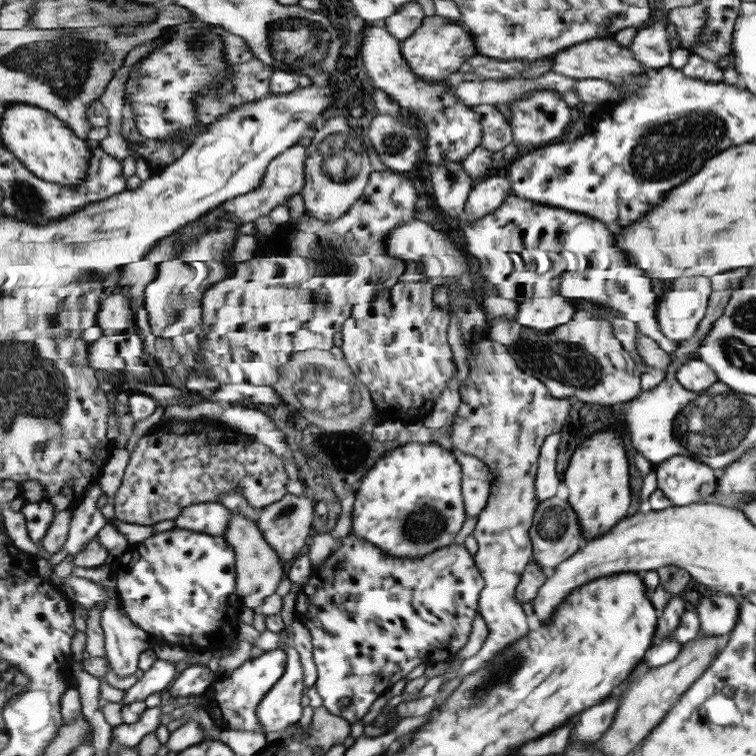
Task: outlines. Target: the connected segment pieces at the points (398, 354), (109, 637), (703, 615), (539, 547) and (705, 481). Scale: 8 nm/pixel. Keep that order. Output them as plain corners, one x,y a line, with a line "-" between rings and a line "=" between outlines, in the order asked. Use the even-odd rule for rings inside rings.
426,277
413,283
397,283
382,290
373,302
356,304
353,316
344,322
344,358
354,376
367,385
377,413
384,420
424,420
457,372
448,339
452,315
448,307
437,306
433,292
435,284
=
108,599
102,613
101,626
106,634
107,659
112,672
121,678
139,670
139,656
160,642
135,625
116,600
=
709,593
697,606
699,635
727,636
737,623
739,606
729,595
=
554,496
540,503
536,512
536,518
532,526
532,543
534,544
534,558
544,568
545,572
550,574
554,568
573,556
581,547
587,543
584,537
582,526
575,509
571,503
561,500
=
675,455
655,465
656,487
675,505
685,506
691,503
707,502
714,494
716,481
713,469
688,456

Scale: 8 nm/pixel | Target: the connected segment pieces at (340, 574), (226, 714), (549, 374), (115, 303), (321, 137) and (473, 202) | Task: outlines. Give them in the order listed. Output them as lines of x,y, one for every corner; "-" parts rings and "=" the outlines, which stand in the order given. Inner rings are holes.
353,532
348,533
339,540
341,545
326,558
324,563
314,567
309,582
303,585
298,592
294,611
299,622
303,622
312,634
314,662
318,668
318,681
315,687
322,697
323,704
330,710
331,715
345,718
347,722
355,724
355,722
361,721
365,714
369,714
369,710
371,710
371,706
377,698
381,698
399,680
407,678
417,666
421,666
423,663
428,665
437,662
452,662
457,658
461,648
469,642
473,622
475,622
477,614
480,614
480,596
485,589
485,580
480,568
477,566
474,555
463,544
453,543
427,556
407,558
391,556
391,554
379,549
376,544
365,540
363,537
358,537
-
343,698
350,700
346,707
339,706
339,702
=
282,649
256,653
235,669
230,676
217,679
207,691
207,712
214,724
233,731
263,731
259,722
258,707
265,695
280,682
288,667
288,655
=
578,307
575,316
565,324
544,333
540,330
522,325
517,321
509,321
505,317
497,317
489,326
491,339
502,342
515,357
520,367
531,376
544,381
550,392
557,399
569,399
573,396
579,401
594,403
596,406
620,406
633,400
640,392
641,371
633,362
621,340
614,333
614,326
607,319
600,319
587,307
=
125,290
103,299
98,312
98,324
107,336
123,334
136,328
132,299
=
333,117
324,120
312,141
306,141
308,159
305,163
306,184
302,190
306,212
319,220
333,222
349,212
363,196
371,174
369,158
362,144
362,137
345,118
=
494,176
480,182
469,193
464,210
464,221
475,222
495,212
513,191
507,177

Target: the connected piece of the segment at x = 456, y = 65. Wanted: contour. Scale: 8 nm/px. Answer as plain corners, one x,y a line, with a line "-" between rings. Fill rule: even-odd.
429,16
424,20
423,26
420,26
407,40
403,41
402,53
407,59
409,66
416,72
416,75
433,82
443,80
447,74
453,74
465,68
472,56
478,54
477,37
468,31
466,25
452,23
444,16

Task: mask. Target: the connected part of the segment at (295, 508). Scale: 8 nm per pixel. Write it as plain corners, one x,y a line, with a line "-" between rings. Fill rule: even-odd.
287,494
279,502
270,504
260,511
259,528
264,537
278,550
282,563
288,566
303,550
307,549
309,538
313,534
316,520
316,505
311,497
304,494

